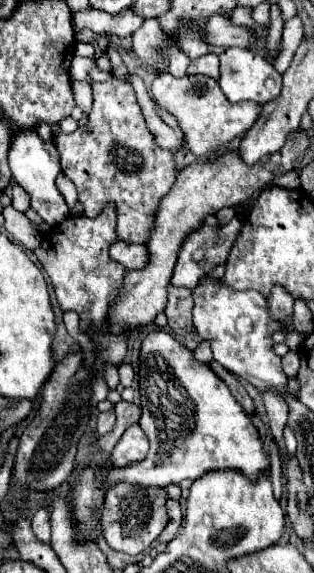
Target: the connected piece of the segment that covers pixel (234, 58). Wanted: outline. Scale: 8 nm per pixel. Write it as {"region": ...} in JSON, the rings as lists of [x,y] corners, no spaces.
{"region":[[[227,48],[219,58],[221,58],[219,86],[229,102],[251,100],[251,102],[265,104],[281,92],[281,74],[261,56],[261,52],[243,50],[243,48]]]}

